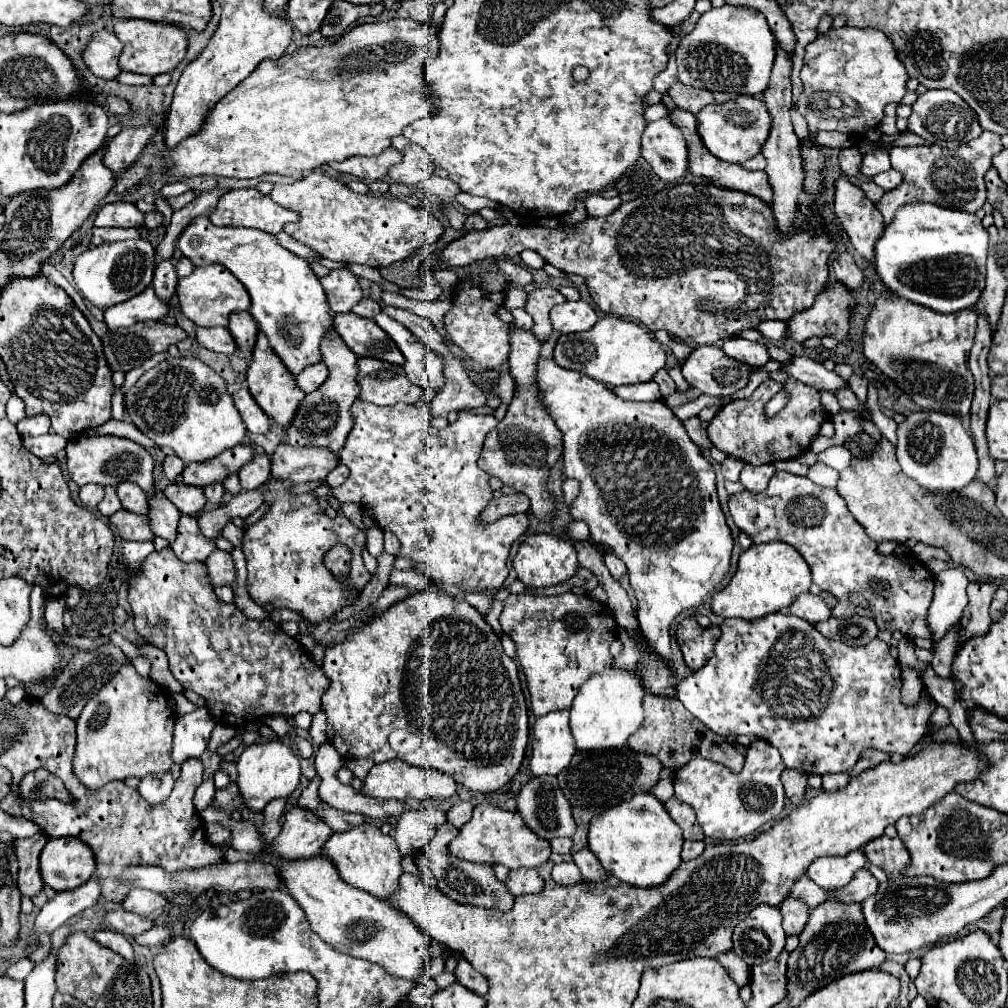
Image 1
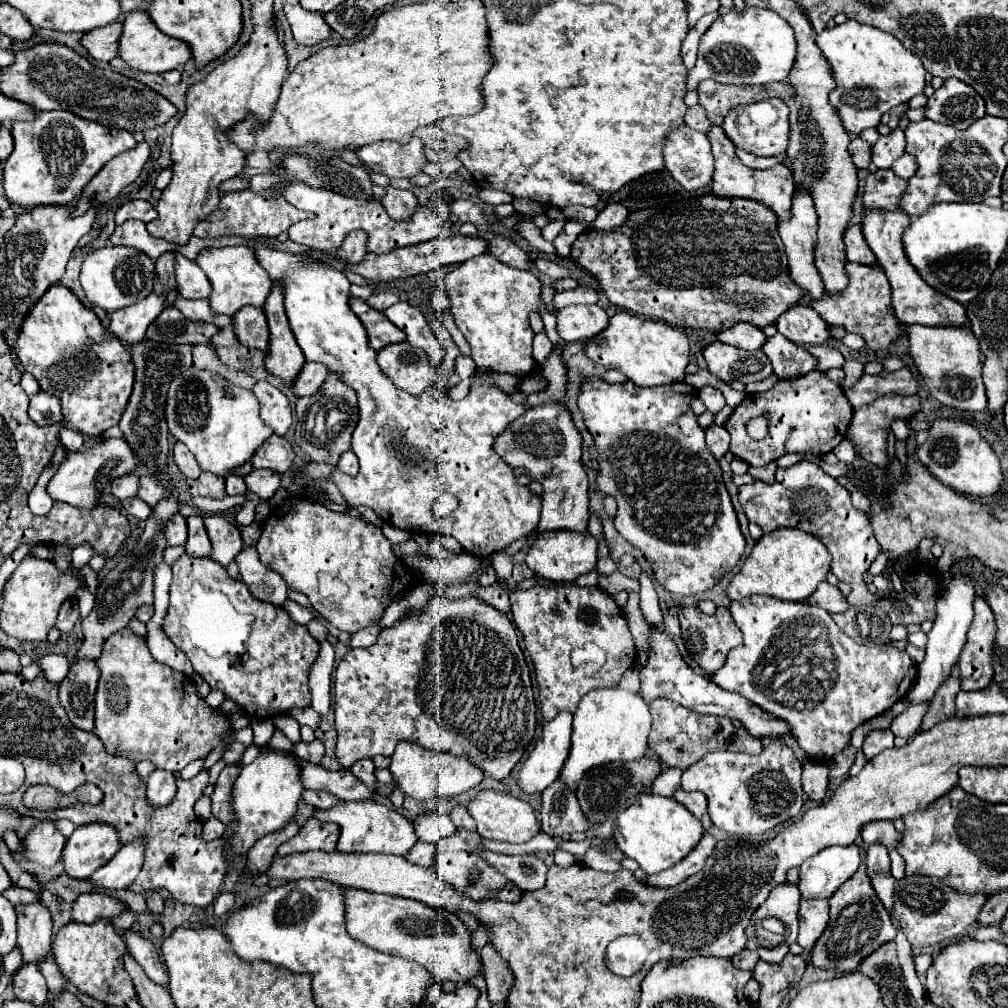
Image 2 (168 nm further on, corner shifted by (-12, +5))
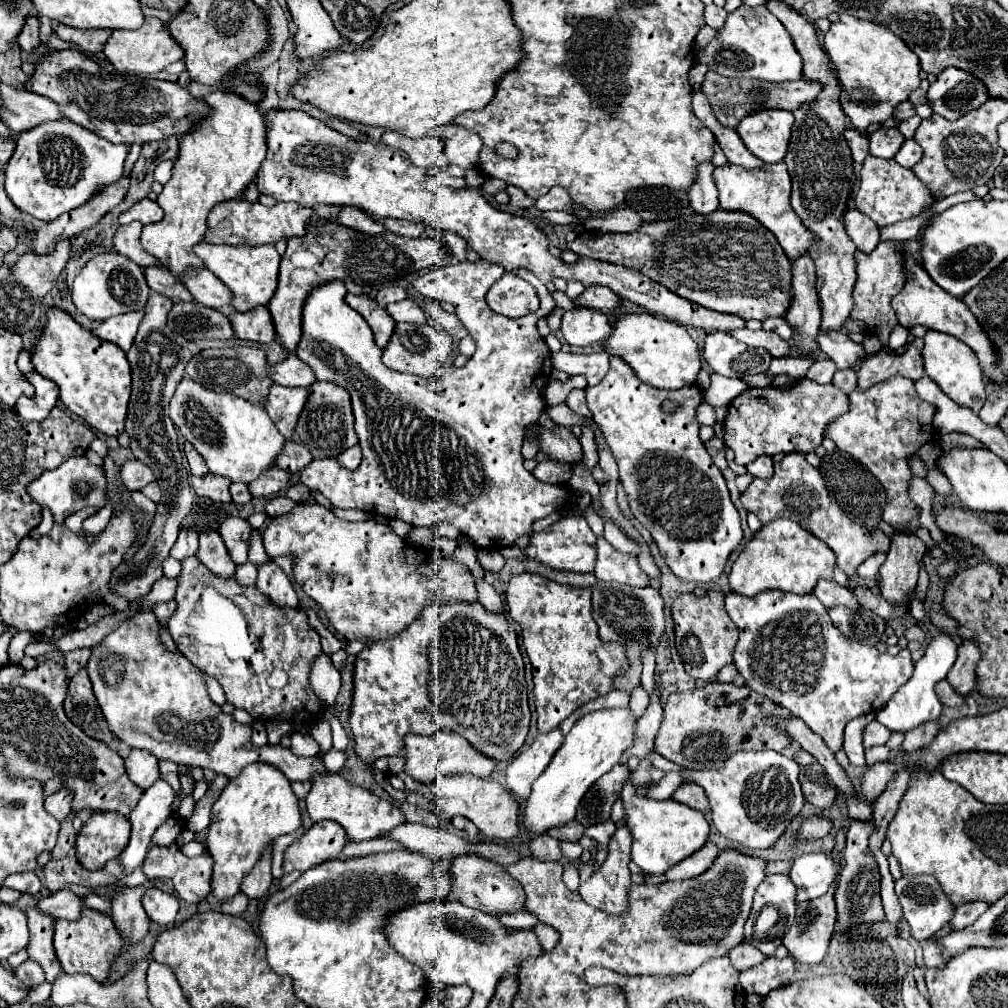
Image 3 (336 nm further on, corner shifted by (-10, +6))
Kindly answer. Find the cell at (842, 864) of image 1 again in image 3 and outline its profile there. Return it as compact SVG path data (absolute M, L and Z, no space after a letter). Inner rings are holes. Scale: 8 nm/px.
M822 852L802 854L794 860L788 876L798 888L798 904L816 900L828 892L830 882L836 878L836 862L832 856L826 856Z

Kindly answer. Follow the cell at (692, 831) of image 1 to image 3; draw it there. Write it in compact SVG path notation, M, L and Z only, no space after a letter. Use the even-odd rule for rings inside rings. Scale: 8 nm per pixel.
M682 784L674 794L672 794L672 800L676 802L682 802L694 810L700 810L700 812L708 812L708 798L704 794L704 790L698 786L698 784Z

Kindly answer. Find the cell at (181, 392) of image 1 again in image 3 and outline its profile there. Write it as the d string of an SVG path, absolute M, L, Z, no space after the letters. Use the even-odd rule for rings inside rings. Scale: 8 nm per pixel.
M182 380L170 400L170 418L180 434L196 446L208 462L210 472L230 478L232 482L254 482L262 472L270 470L284 448L286 438L278 432L262 406L232 394L216 394L204 386Z

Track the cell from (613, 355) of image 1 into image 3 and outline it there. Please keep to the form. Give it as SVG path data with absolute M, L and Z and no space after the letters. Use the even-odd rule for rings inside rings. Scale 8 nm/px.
M646 312L622 316L616 322L610 338L604 342L604 350L608 354L624 358L632 366L638 378L662 390L678 390L682 386L694 384L702 368L698 346L692 340L692 336L686 332L686 328Z

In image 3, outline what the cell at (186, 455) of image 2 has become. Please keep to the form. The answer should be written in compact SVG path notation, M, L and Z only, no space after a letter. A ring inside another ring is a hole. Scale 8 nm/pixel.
M186 442L186 444L184 444L184 452L186 452L186 458L188 458L190 472L192 472L194 476L206 476L206 474L208 474L208 466L206 466L204 458L198 454L198 450L196 450L190 442Z

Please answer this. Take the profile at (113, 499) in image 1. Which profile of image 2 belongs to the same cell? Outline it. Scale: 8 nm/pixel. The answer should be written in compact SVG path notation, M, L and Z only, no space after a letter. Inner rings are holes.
M138 497L124 499L124 501L122 501L122 507L126 509L126 513L134 515L134 517L140 519L140 521L146 521L146 519L150 517L150 513L152 513L152 509L150 509L142 499L138 499Z

